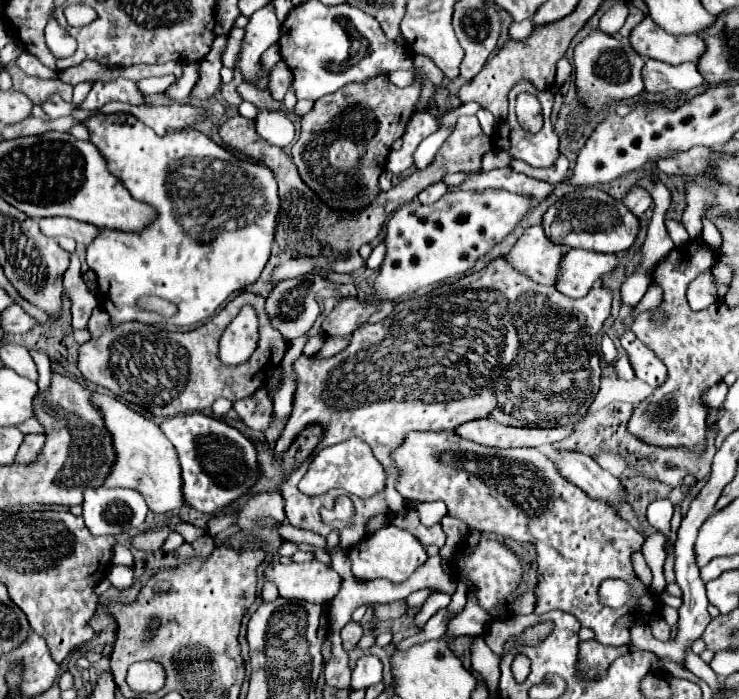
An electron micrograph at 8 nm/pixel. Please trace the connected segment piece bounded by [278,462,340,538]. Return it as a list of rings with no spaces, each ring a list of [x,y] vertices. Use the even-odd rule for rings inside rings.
[[[306,462],[298,470],[294,470],[286,482],[282,482],[278,486],[278,490],[282,492],[282,496],[286,500],[286,516],[288,516],[292,526],[316,532],[316,534],[326,538],[330,534],[332,526],[326,526],[322,522],[320,508],[332,508],[334,500],[340,494],[340,490],[332,490],[332,492],[328,492],[324,496],[314,496],[314,498],[304,496],[298,490],[298,482],[304,476],[304,472],[306,472]]]

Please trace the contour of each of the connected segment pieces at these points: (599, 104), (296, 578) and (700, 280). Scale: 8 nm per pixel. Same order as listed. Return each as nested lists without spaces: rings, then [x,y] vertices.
[[[592,30],[574,48],[574,70],[576,70],[576,94],[578,102],[586,104],[590,110],[602,110],[610,102],[622,102],[638,96],[642,86],[640,70],[644,66],[642,56],[616,36],[604,34],[602,30]]]
[[[324,562],[280,564],[266,568],[266,580],[276,582],[280,596],[306,600],[312,604],[328,604],[340,590],[342,578]]]
[[[706,270],[702,276],[698,276],[690,288],[688,288],[688,304],[692,310],[702,310],[708,308],[718,296],[716,296],[716,286],[710,282],[710,270]]]

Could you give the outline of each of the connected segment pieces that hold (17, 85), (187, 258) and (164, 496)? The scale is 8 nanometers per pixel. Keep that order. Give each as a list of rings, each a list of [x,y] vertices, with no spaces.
[[[16,62],[6,64],[6,72],[12,76],[14,82],[14,90],[26,94],[34,104],[44,104],[44,100],[50,94],[60,94],[62,100],[70,102],[72,100],[72,86],[64,84],[62,80],[44,80],[44,78],[36,78],[36,76],[28,76],[24,74]]]
[[[96,114],[88,118],[84,126],[92,134],[92,144],[108,160],[110,172],[126,184],[134,198],[148,202],[158,210],[156,220],[142,232],[102,230],[88,246],[86,262],[90,270],[96,272],[96,294],[102,310],[110,314],[112,326],[130,320],[138,320],[142,324],[166,324],[166,318],[152,312],[140,312],[136,308],[136,300],[148,294],[166,298],[178,306],[178,314],[170,318],[170,324],[194,326],[208,320],[232,292],[258,280],[270,260],[276,234],[276,214],[280,210],[278,186],[268,166],[254,160],[250,162],[248,158],[230,156],[228,148],[214,144],[208,136],[192,128],[158,136],[132,114]]]
[[[92,394],[92,402],[102,410],[106,428],[114,438],[114,448],[118,456],[104,486],[122,486],[138,490],[146,498],[146,504],[152,512],[172,512],[184,508],[186,502],[182,494],[180,462],[176,458],[176,448],[168,442],[168,438],[164,438],[158,424],[112,396]]]

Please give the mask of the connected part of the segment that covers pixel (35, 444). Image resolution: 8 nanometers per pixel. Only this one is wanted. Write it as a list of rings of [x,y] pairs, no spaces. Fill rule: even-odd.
[[[28,434],[24,438],[24,444],[20,446],[18,450],[18,462],[20,464],[32,464],[38,456],[40,456],[40,450],[44,446],[44,436],[36,436],[36,434]]]

